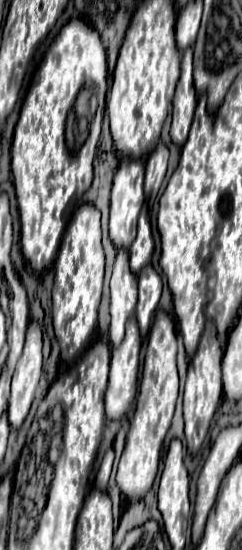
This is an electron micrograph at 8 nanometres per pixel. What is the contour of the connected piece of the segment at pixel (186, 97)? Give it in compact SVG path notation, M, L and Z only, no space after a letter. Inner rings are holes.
M187 48L183 52L181 78L177 82L177 90L175 90L175 98L173 98L171 140L177 146L183 146L187 140L195 104L197 104L197 94L195 94L195 86L193 86L193 48Z

